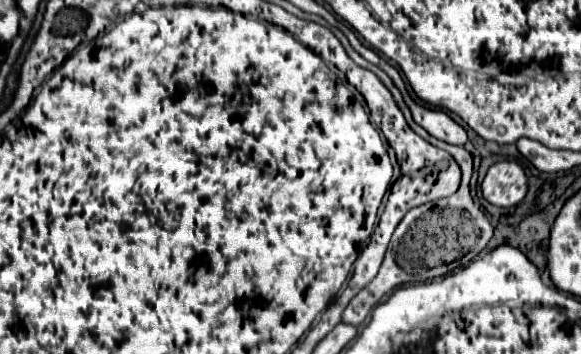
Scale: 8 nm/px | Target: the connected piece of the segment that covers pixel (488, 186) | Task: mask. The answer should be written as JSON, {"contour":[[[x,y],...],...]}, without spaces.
{"contour":[[[515,161],[495,163],[481,183],[481,193],[491,205],[513,207],[527,193],[527,177]]]}

